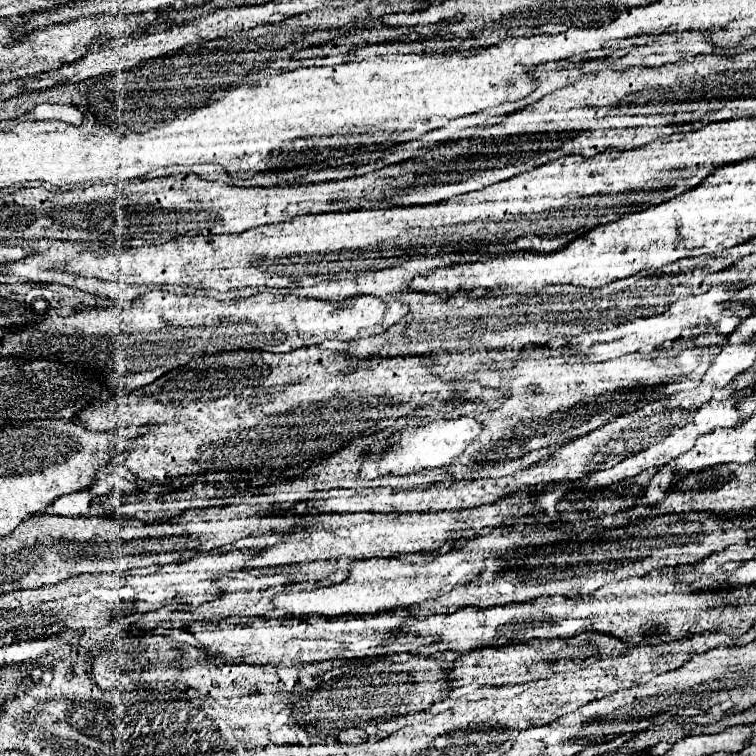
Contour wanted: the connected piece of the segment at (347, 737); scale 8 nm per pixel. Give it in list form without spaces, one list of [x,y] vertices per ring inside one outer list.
[[[350,728],[343,730],[338,735],[338,741],[344,744],[357,744],[368,739],[367,733],[360,728]]]

